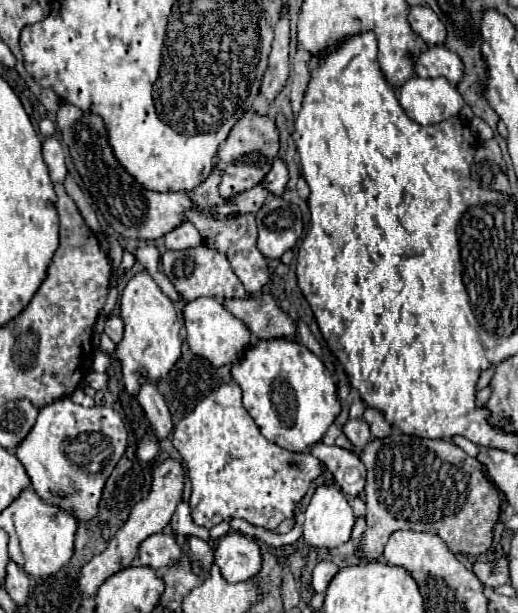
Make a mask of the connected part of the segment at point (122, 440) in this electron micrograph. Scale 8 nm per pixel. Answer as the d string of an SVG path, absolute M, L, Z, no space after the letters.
M60 398L40 410L34 428L16 448L16 456L24 464L32 488L46 504L66 510L80 522L88 522L98 514L102 488L126 451L127 444L128 432L116 410L106 406L84 408L70 402L70 398Z

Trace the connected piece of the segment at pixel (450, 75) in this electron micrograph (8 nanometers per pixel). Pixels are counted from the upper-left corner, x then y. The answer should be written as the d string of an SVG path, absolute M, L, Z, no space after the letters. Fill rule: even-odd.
M432 46L416 58L416 72L420 78L444 76L452 86L462 80L462 60L446 46Z

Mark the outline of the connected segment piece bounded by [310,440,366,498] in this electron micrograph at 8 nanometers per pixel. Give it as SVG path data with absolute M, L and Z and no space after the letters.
M322 440L310 446L310 454L326 464L326 468L332 472L336 484L342 488L344 494L354 498L364 490L366 468L362 466L356 454L340 446L328 446Z

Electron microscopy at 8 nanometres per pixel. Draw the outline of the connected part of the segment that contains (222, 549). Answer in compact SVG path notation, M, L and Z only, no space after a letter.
M228 532L214 550L214 562L230 584L246 582L260 572L262 554L254 538L240 532Z

